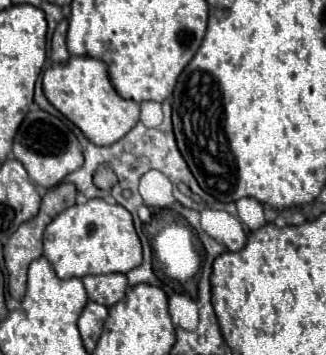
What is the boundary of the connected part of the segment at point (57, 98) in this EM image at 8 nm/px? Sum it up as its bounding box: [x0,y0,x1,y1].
[43,57,139,145]

